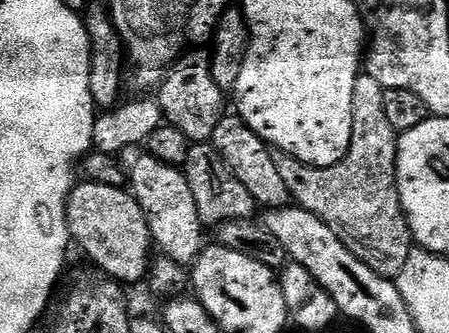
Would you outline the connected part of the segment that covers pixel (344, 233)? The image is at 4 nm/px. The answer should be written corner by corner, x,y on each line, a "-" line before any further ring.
360,75
356,79
356,87
352,91
352,143
340,163
327,169
314,169
279,149
273,150
272,163
276,163
280,179
284,179
291,198
301,208
320,218
346,244
348,251
352,251
352,255
364,262
377,277
397,279
400,271
404,271
404,263
408,263
412,238
410,224
402,213
398,198
399,134
395,133
392,123
388,123
388,115
384,111
385,94
386,90
376,79
368,75

